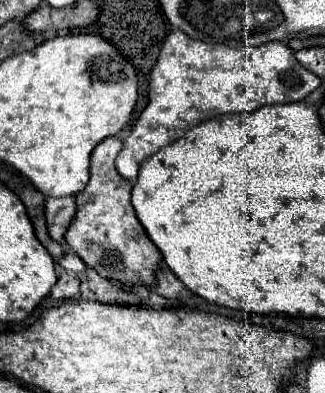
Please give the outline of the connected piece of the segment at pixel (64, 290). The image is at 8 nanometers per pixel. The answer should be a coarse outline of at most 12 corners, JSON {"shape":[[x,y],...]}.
{"shape":[[60,272],[50,298],[68,300],[78,294],[80,280]]}

